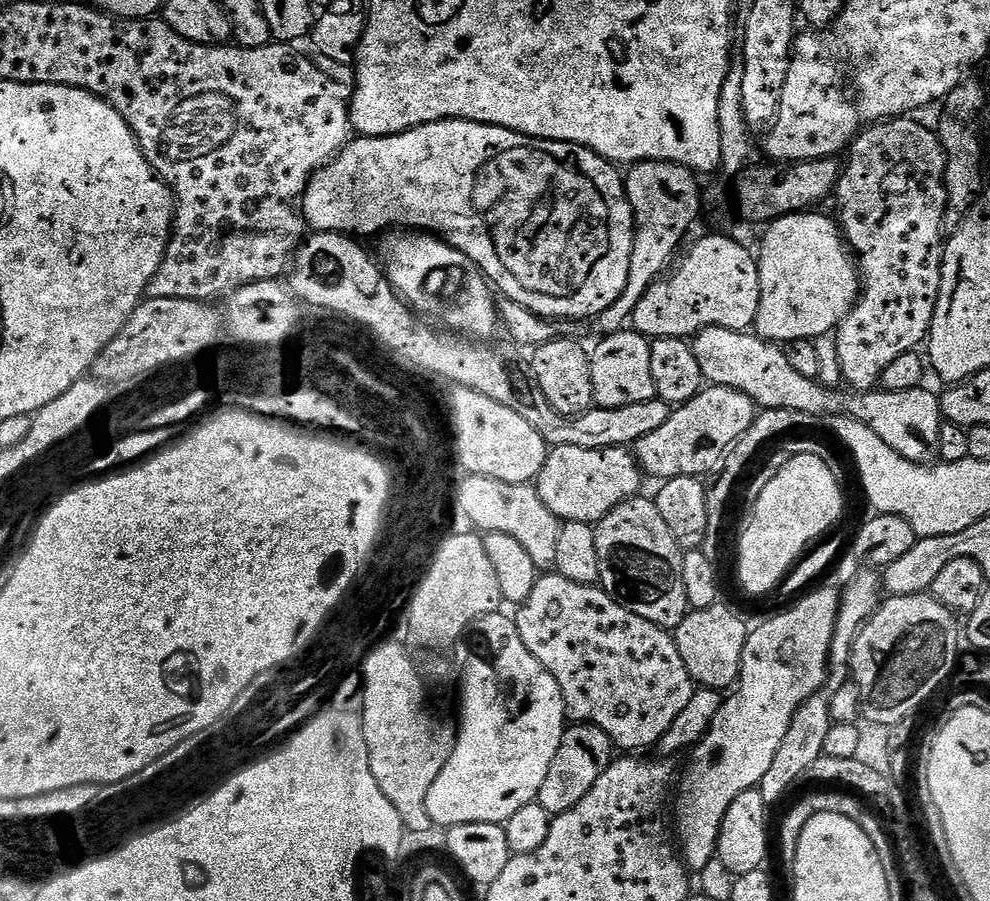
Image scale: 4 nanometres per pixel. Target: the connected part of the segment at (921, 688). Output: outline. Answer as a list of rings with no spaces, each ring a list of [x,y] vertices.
[[[919,592],[913,596],[888,596],[881,603],[880,609],[864,623],[864,628],[856,635],[856,640],[852,643],[852,662],[850,665],[850,680],[856,684],[857,692],[860,695],[859,715],[870,723],[882,723],[889,726],[900,724],[907,721],[936,691],[939,690],[940,684],[944,684],[948,680],[948,675],[952,672],[952,667],[956,664],[956,651],[960,648],[960,640],[962,644],[962,632],[956,629],[957,617],[946,606],[942,606],[942,602],[938,602],[930,594]]]

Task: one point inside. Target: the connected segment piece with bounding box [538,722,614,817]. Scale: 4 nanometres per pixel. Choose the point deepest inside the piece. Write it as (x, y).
(585, 752)

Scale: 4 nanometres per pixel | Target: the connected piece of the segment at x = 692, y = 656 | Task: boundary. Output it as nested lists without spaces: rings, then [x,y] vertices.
[[[724,602],[689,611],[687,618],[674,629],[674,639],[692,681],[699,687],[717,690],[735,685],[740,678],[742,650],[748,641],[749,631],[749,625],[744,625],[743,618],[731,612]]]

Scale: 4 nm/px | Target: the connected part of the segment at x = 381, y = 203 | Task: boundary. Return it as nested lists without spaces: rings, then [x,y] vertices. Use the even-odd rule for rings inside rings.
[[[439,120],[393,136],[357,135],[349,140],[348,145],[327,166],[313,172],[298,207],[305,225],[313,233],[339,232],[363,238],[362,236],[376,236],[387,228],[396,228],[392,230],[419,230],[421,233],[431,234],[454,250],[466,254],[466,258],[470,258],[470,262],[474,262],[480,268],[489,285],[503,299],[526,306],[526,310],[549,320],[581,322],[580,320],[586,319],[587,316],[599,317],[601,312],[614,306],[622,290],[626,290],[626,278],[630,274],[634,221],[628,194],[624,191],[624,176],[616,172],[619,172],[617,165],[602,159],[592,149],[583,148],[581,144],[561,140],[539,140],[533,136],[518,134],[509,128],[482,122]]]

